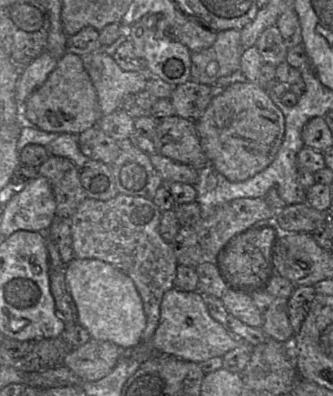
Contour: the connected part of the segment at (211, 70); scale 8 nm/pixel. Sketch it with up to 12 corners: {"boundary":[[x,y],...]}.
{"boundary":[[240,30],[192,52],[190,80],[214,85],[240,70]]}

